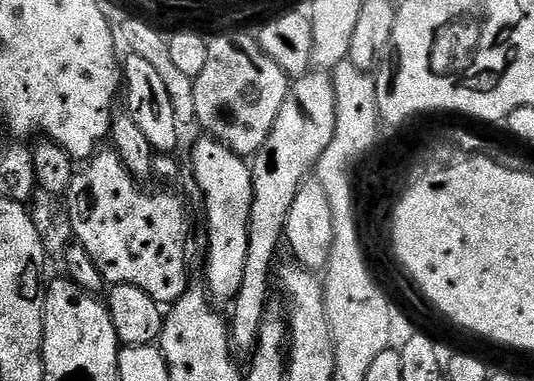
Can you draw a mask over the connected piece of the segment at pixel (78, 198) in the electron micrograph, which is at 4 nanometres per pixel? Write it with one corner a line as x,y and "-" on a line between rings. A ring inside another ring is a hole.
114,151
96,152
82,167
65,194
74,240
89,251
89,259
97,263
108,286
141,287
160,307
174,305
189,288
187,240
191,225
182,199
171,191
146,193

